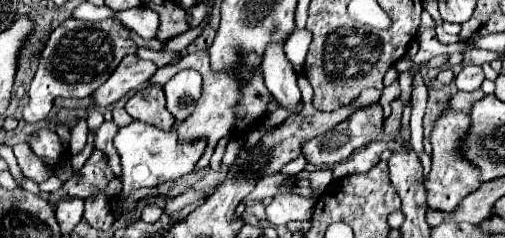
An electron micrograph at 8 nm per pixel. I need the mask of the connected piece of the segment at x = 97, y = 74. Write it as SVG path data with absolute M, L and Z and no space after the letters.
M77 18L65 20L51 32L47 46L41 52L37 74L29 86L29 100L23 108L25 122L45 120L55 98L87 98L91 96L119 66L123 56L135 54L137 44L129 38L129 30L113 18L85 22Z

